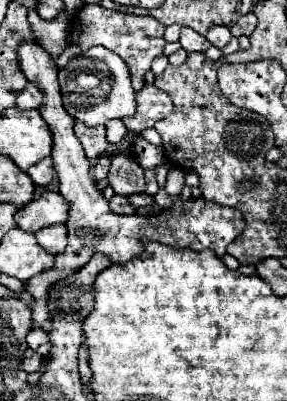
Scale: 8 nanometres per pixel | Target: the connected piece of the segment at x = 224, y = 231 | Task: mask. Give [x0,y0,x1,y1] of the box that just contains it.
[17,40,243,328]

